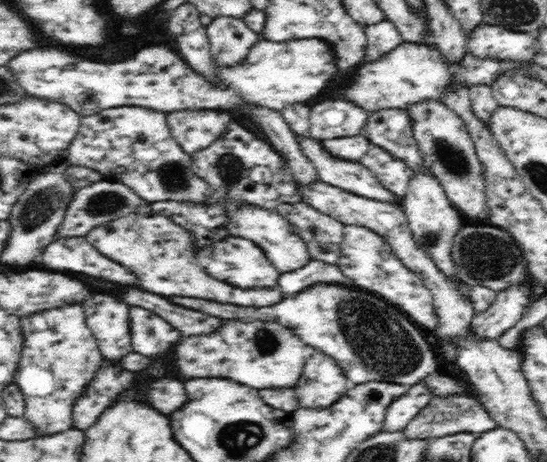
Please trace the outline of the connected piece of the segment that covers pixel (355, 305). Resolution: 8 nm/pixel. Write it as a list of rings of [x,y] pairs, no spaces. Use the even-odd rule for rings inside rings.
[[[315,283],[309,285],[303,292],[299,292],[295,298],[285,298],[283,302],[279,302],[279,304],[275,304],[275,306],[267,306],[267,308],[241,308],[241,306],[223,306],[223,304],[217,304],[217,302],[211,302],[211,300],[199,300],[199,298],[179,298],[179,296],[173,296],[171,298],[171,302],[173,304],[179,304],[179,306],[183,306],[184,308],[193,308],[193,310],[199,310],[199,312],[205,312],[205,314],[211,314],[211,316],[217,316],[217,318],[239,318],[239,320],[261,320],[263,322],[277,322],[286,328],[289,328],[296,335],[299,335],[299,338],[307,345],[313,347],[316,351],[321,351],[326,354],[326,356],[331,356],[338,364],[341,369],[343,369],[343,373],[345,373],[345,377],[347,380],[351,381],[351,384],[358,385],[363,384],[364,382],[371,381],[381,381],[381,382],[394,382],[399,384],[407,384],[407,386],[411,386],[421,382],[424,378],[427,378],[429,375],[435,375],[442,368],[441,362],[439,364],[433,364],[433,354],[431,352],[435,352],[435,348],[429,348],[427,346],[427,342],[429,342],[429,338],[423,337],[421,330],[419,328],[415,328],[414,323],[411,319],[409,319],[404,314],[401,314],[397,308],[393,308],[393,305],[388,302],[387,299],[382,298],[381,296],[375,295],[373,293],[367,294],[367,292],[361,292],[359,288],[357,290],[353,290],[353,287],[347,287],[345,285],[341,285],[341,283]]]

